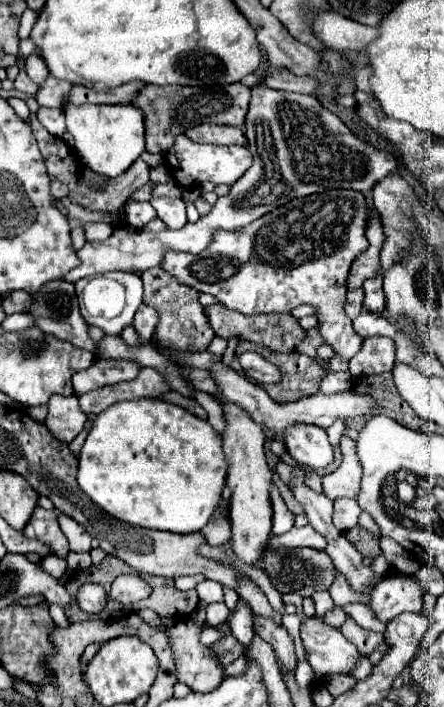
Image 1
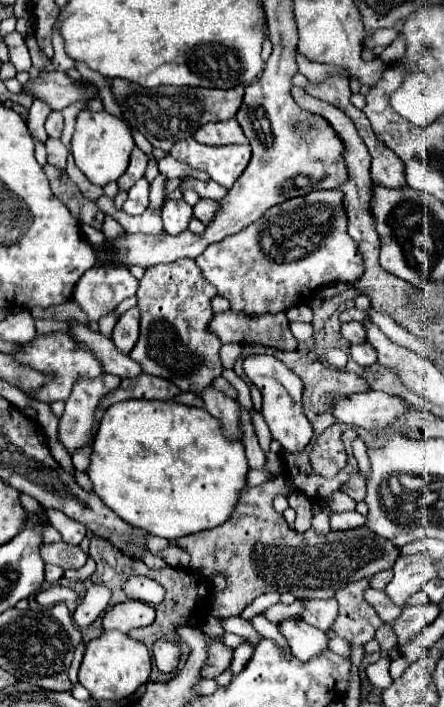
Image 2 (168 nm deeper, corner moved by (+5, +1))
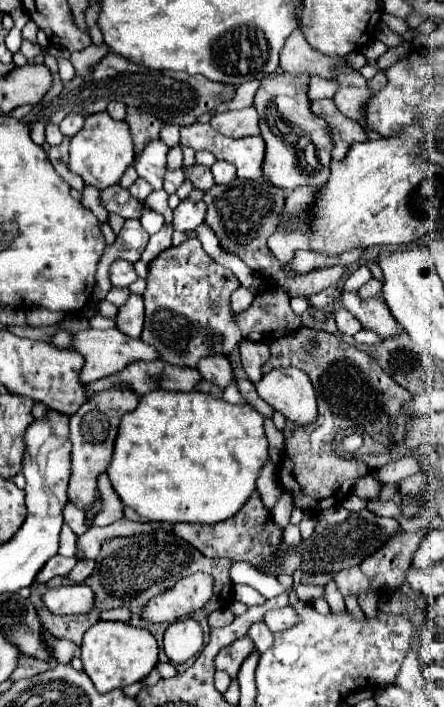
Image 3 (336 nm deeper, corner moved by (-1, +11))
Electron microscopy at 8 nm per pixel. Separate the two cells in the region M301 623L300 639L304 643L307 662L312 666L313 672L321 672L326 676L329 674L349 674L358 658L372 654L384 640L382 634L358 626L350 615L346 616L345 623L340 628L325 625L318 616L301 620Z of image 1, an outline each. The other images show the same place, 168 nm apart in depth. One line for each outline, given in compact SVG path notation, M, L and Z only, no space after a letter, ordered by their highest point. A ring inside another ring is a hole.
M350 615L346 616L345 623L340 626L339 631L342 635L345 635L350 643L354 644L361 656L372 654L384 640L382 634L374 633L358 626Z
M318 616L301 620L300 639L313 672L322 675L349 674L361 657L339 628L329 627Z

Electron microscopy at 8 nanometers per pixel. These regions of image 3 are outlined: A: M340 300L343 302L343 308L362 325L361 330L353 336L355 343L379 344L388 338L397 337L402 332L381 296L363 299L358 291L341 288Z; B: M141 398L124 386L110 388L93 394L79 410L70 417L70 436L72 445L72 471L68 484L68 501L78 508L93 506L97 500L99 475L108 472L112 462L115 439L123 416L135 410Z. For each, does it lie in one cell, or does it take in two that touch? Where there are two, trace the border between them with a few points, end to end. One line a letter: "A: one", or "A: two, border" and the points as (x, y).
A: two, border (362, 327), (374, 330), (385, 339)
B: one

